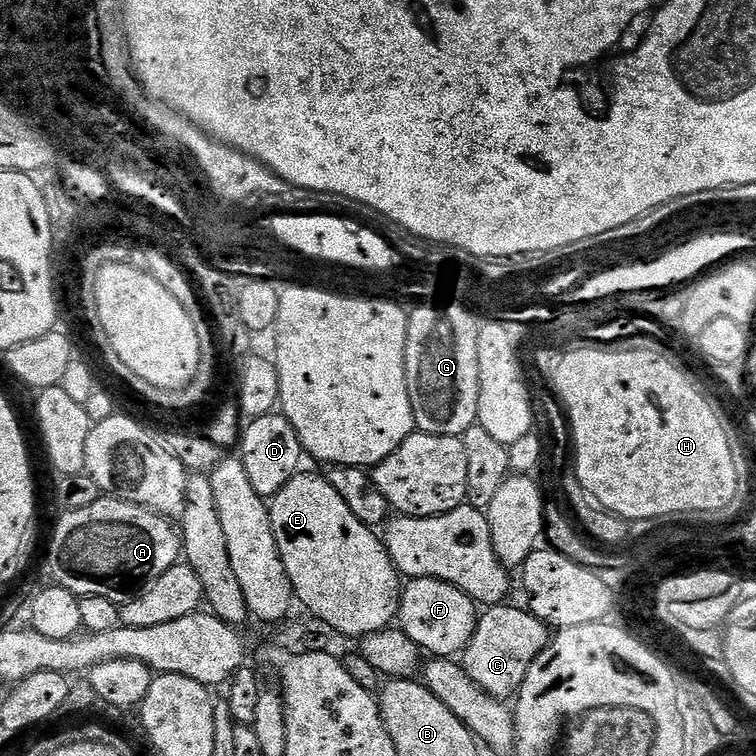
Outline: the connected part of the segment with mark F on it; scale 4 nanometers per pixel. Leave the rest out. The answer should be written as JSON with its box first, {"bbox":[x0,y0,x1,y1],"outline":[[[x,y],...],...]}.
{"bbox":[398,578,477,658],"outline":[[[418,578],[417,580],[409,579],[403,585],[400,594],[398,627],[429,657],[452,658],[463,653],[464,647],[474,634],[477,619],[476,601],[446,582],[434,578]]]}

